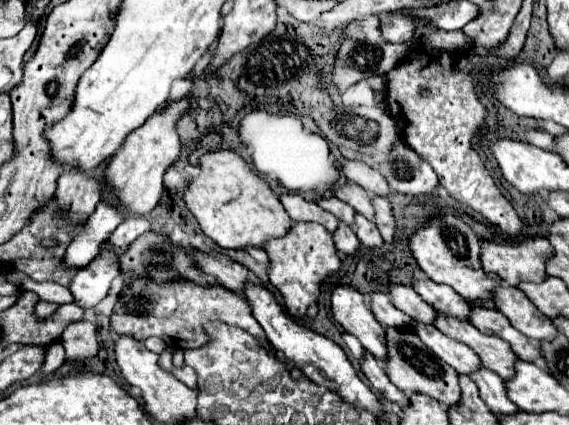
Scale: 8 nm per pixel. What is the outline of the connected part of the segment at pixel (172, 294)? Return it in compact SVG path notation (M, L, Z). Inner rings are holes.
M133 278L113 308L111 328L117 334L129 334L137 340L157 336L167 346L187 350L199 348L207 342L207 334L201 326L203 320L221 320L239 326L269 346L259 322L253 320L247 300L221 284L197 286L197 282L149 282L149 278Z

